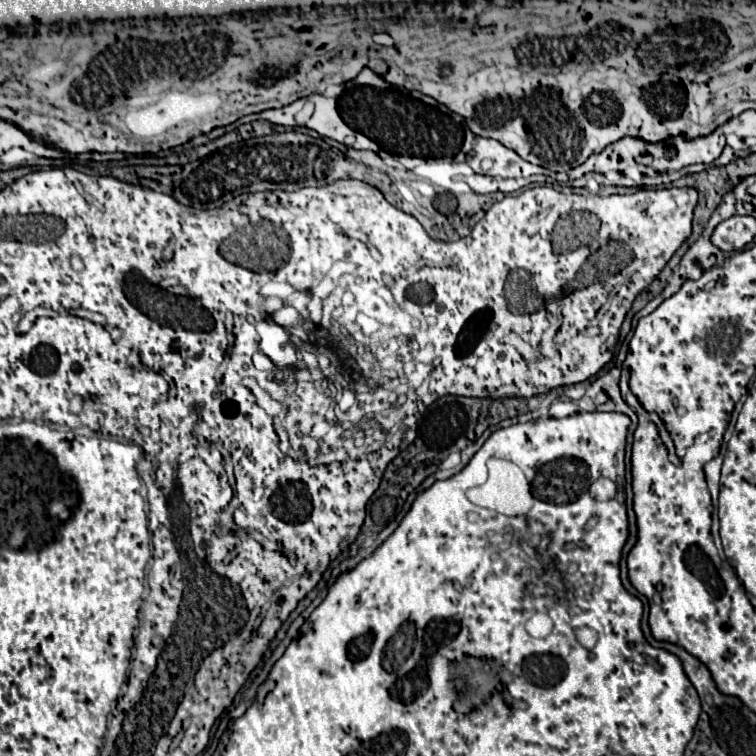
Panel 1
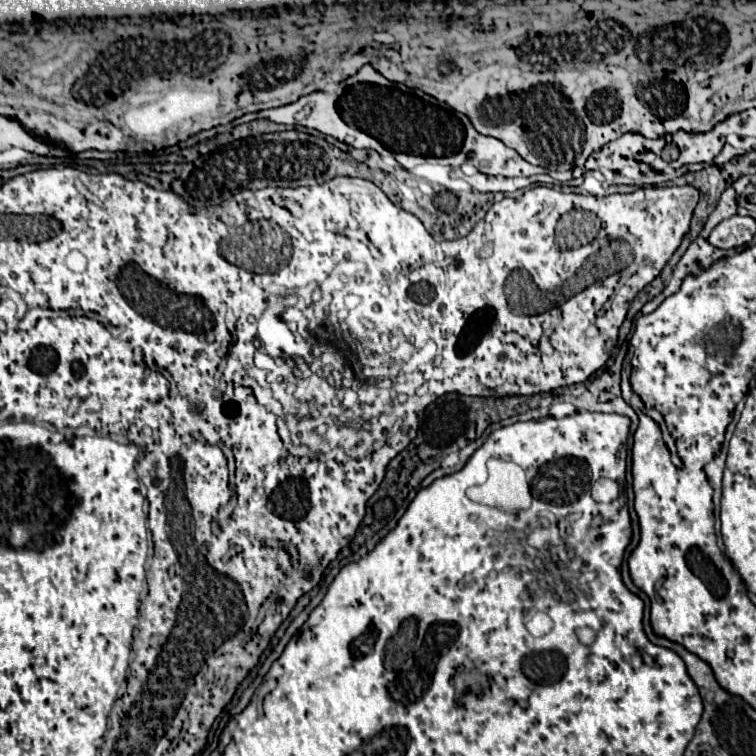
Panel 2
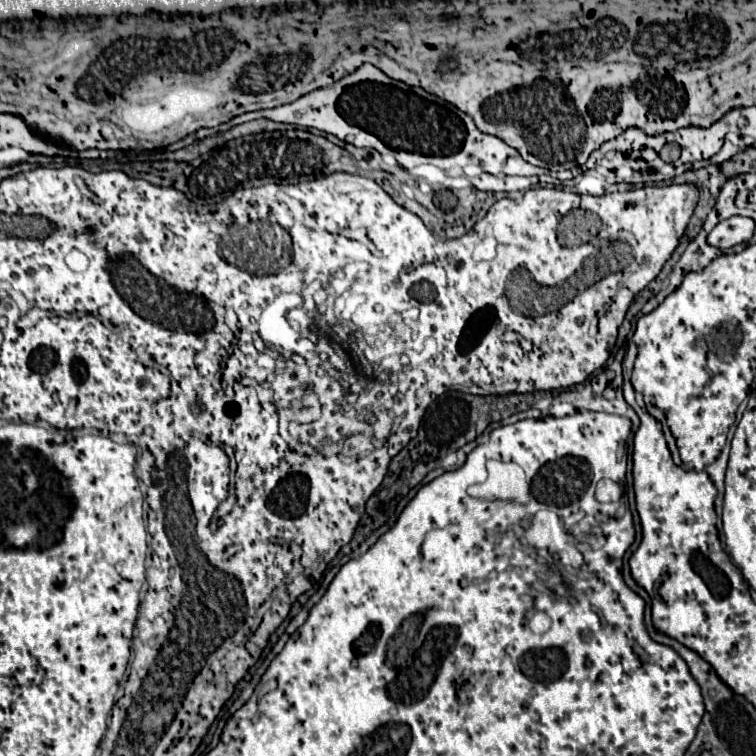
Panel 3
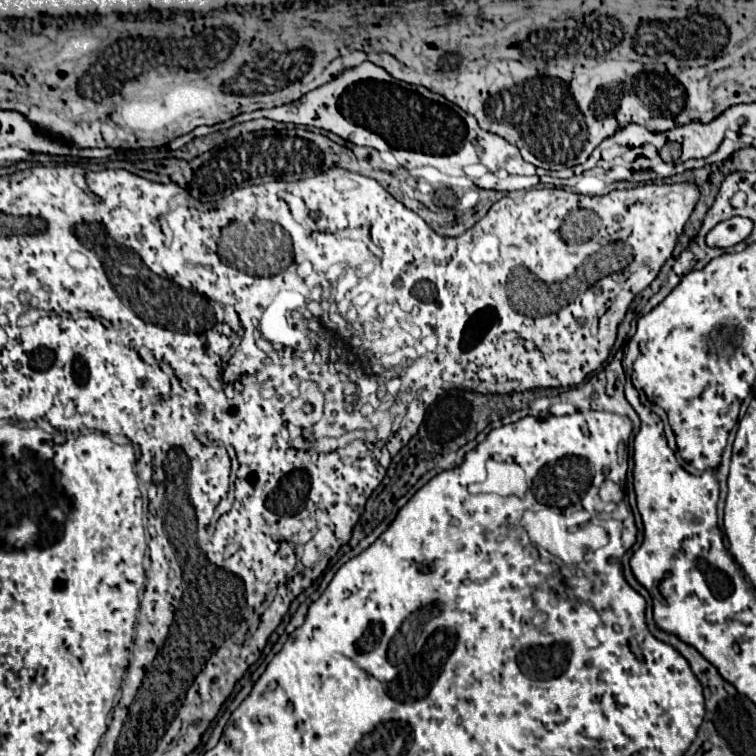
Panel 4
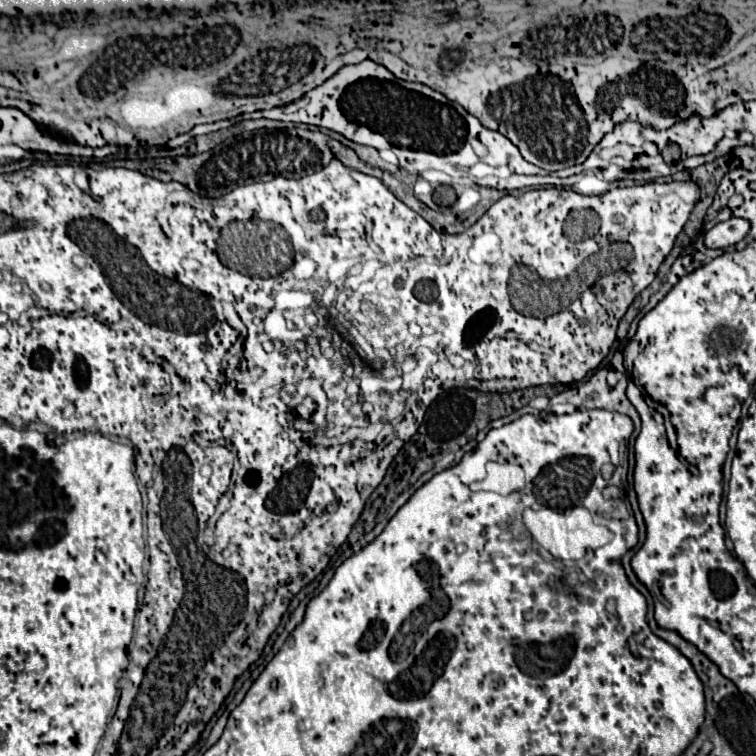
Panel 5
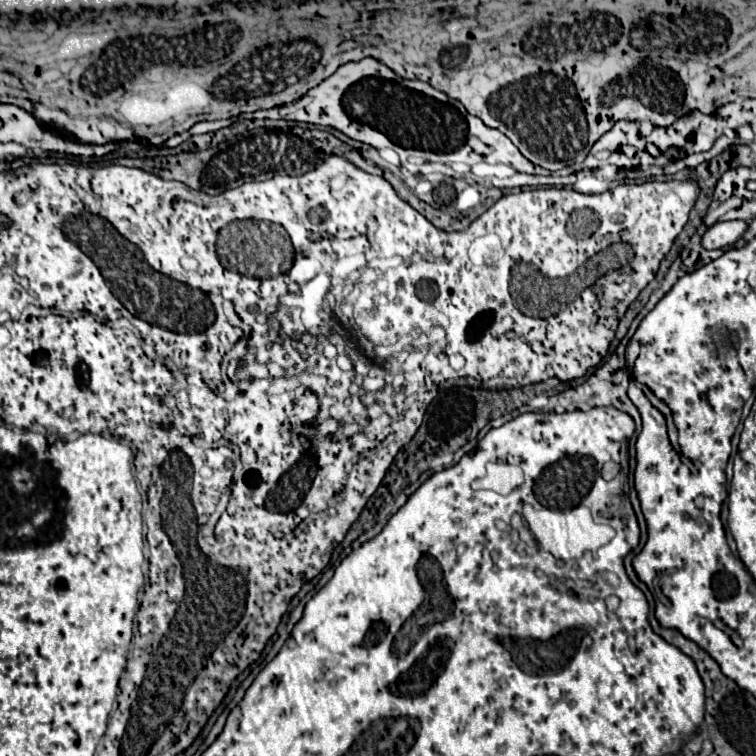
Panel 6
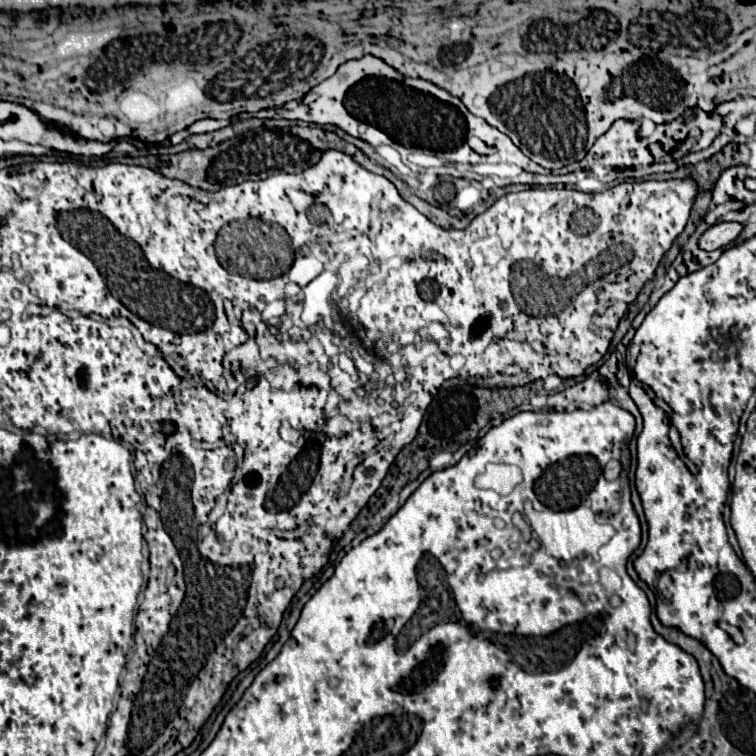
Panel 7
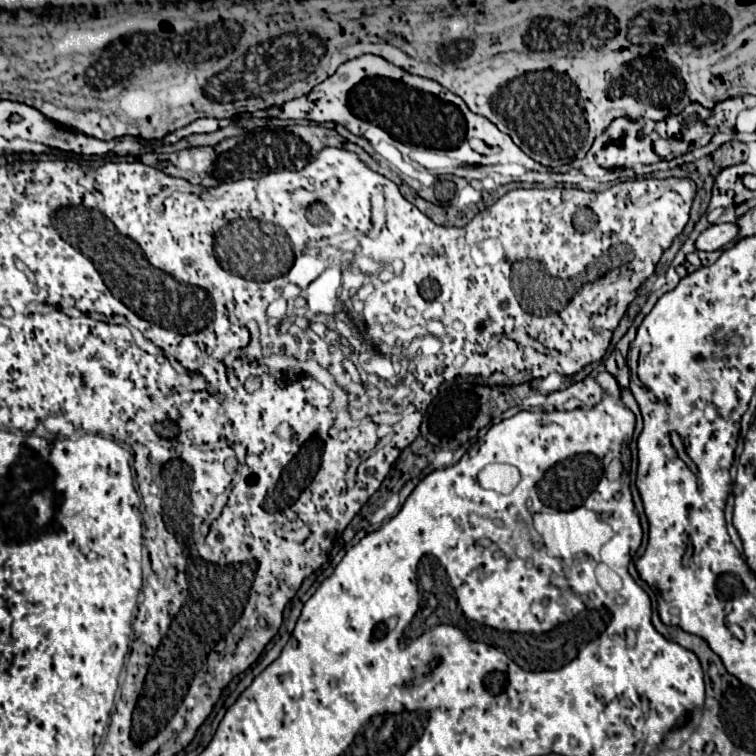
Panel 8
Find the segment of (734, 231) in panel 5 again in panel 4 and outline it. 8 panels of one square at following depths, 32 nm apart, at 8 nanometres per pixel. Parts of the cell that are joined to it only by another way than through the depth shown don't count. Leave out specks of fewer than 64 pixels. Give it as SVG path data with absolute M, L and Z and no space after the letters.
M734 216L730 220L724 220L720 224L716 224L708 236L706 236L706 244L710 248L732 248L738 242L746 240L752 232L752 222L744 220L740 216Z

